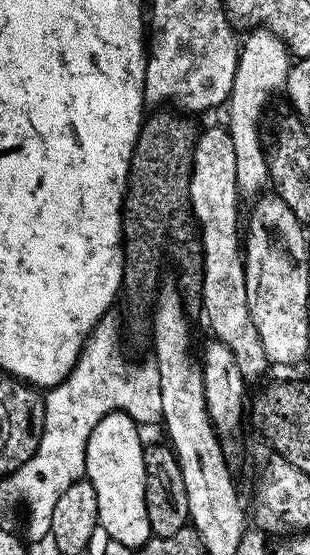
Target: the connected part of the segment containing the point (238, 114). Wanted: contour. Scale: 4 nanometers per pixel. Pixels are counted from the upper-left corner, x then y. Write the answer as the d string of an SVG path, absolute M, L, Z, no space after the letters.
M253 29L246 35L249 36L246 39L244 36L240 44L241 56L237 58L235 81L227 102L230 109L227 130L235 145L235 173L240 194L257 197L270 186L267 147L261 144L261 118L265 115L269 98L286 86L291 56L285 49L284 41L270 31Z

